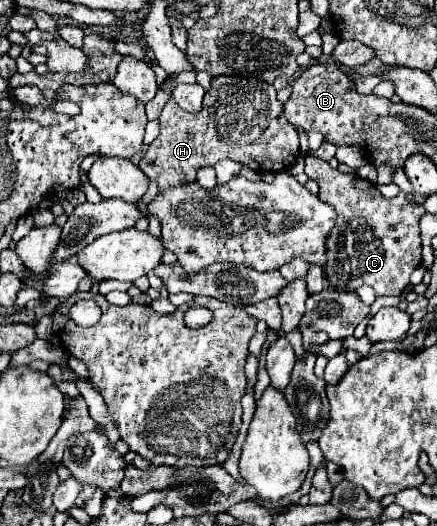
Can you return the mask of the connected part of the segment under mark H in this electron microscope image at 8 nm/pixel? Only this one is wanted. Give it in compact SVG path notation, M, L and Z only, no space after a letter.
M213 76L211 88L209 92L205 92L203 108L199 112L185 114L185 110L181 110L177 102L169 100L157 122L161 132L139 160L139 168L147 174L149 180L155 180L159 184L159 190L195 182L195 174L199 168L213 166L223 158L235 160L255 172L279 172L287 170L299 154L297 130L283 118L283 104L277 100L277 90L273 88L273 84L259 82L253 78Z

